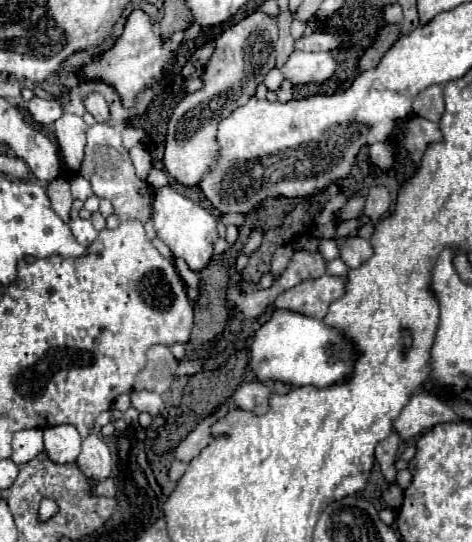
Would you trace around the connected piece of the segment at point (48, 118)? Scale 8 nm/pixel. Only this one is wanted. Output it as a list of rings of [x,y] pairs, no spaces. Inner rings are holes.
[[[34,96],[28,102],[28,112],[40,124],[54,124],[62,116],[62,100],[42,100]]]

